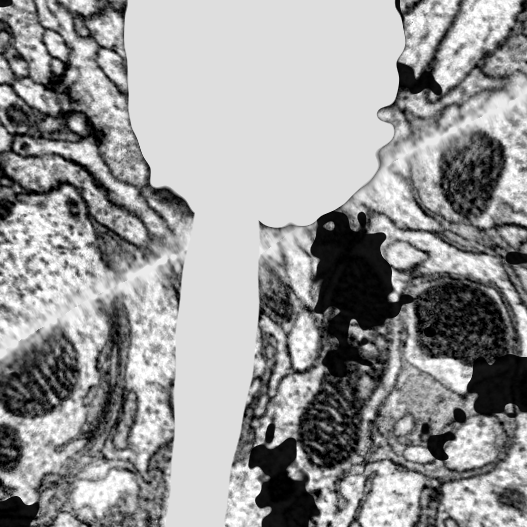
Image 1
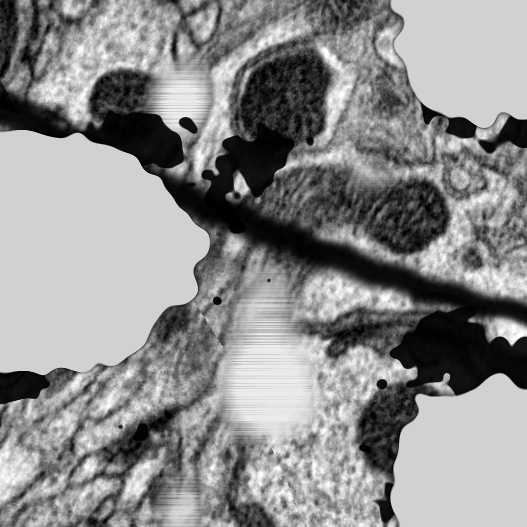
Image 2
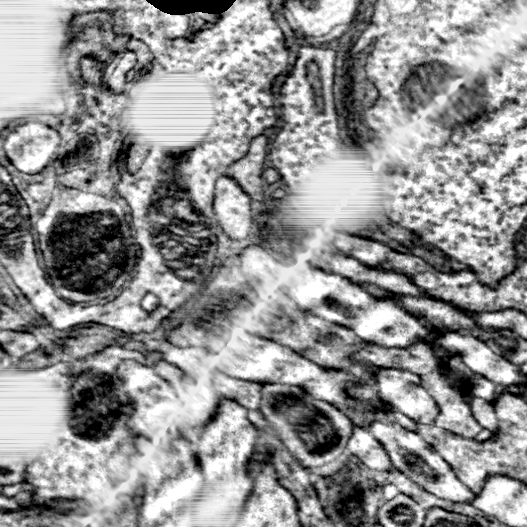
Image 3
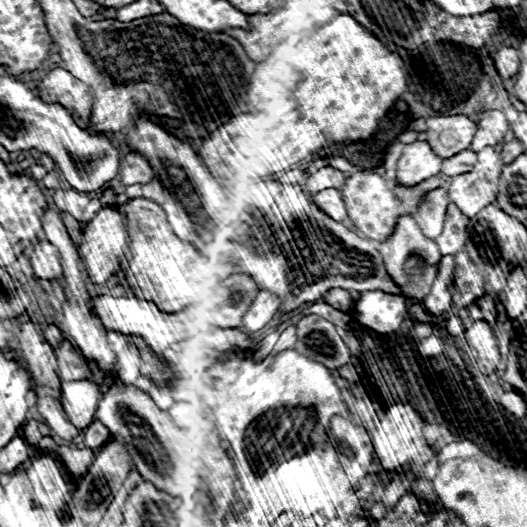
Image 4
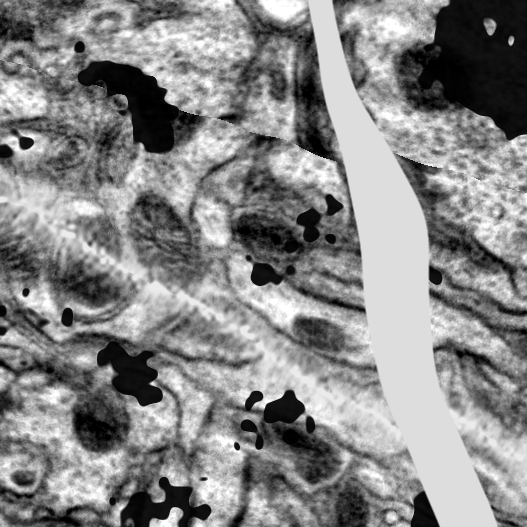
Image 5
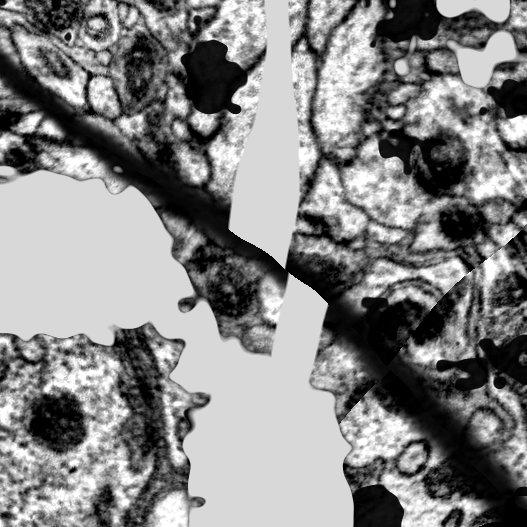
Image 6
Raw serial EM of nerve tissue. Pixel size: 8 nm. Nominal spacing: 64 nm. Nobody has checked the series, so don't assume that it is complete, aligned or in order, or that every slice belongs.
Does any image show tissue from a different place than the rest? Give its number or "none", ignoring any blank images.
4

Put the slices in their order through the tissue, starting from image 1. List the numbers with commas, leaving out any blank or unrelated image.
1, 2, 3, 5, 6

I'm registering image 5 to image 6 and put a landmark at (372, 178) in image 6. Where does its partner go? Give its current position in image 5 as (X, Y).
(151, 413)

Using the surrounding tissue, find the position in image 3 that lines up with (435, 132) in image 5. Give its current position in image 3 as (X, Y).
(441, 145)

